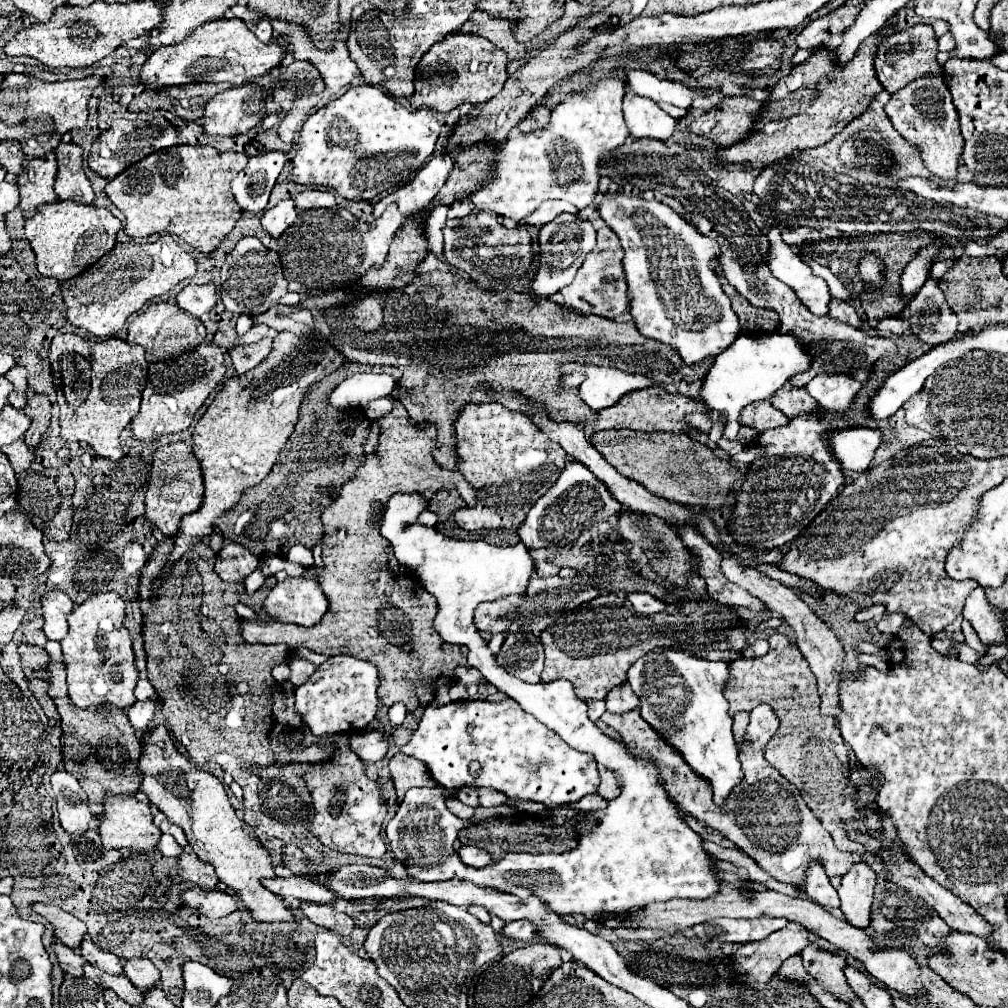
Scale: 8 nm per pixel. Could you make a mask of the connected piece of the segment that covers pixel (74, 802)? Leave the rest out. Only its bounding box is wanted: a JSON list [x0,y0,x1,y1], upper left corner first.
[50,770,92,834]

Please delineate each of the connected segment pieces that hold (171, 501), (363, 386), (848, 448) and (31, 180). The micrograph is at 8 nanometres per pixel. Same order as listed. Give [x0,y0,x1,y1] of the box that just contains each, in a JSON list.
[[146,442,204,538],[328,374,396,408],[832,428,884,472],[16,158,56,208]]

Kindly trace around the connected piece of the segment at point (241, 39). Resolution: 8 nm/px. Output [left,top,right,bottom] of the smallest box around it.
[140,18,284,90]

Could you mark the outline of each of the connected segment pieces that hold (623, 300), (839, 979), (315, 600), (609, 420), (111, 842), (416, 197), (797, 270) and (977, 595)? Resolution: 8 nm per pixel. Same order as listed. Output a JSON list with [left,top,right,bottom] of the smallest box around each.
[[560,226,628,320],[800,944,854,1004],[256,578,328,626],[582,386,706,434],[98,792,162,850],[372,154,454,218],[766,226,832,316],[962,588,1006,644]]

